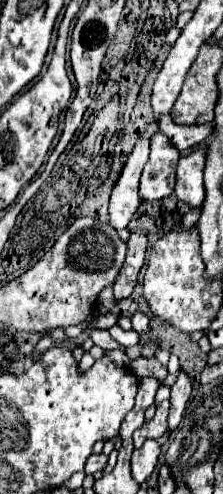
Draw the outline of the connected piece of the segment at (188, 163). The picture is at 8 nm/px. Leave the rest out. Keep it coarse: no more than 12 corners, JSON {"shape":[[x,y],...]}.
{"shape":[[205,152],[181,156],[175,196],[191,208],[205,200]]}

